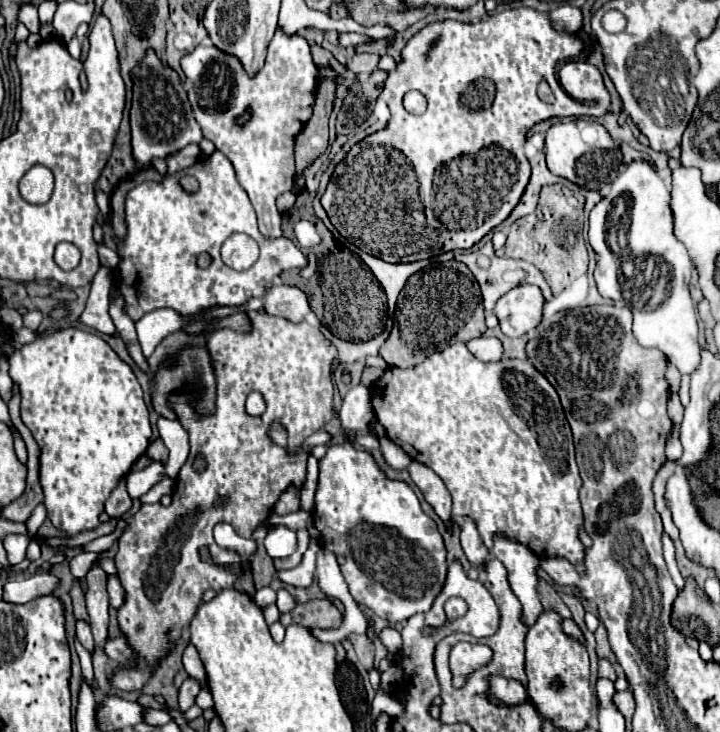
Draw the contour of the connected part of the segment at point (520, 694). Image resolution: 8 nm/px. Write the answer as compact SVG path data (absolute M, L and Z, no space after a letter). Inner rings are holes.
M489 675L487 683L489 683L489 691L509 705L517 705L529 699L525 685L515 679L507 679L503 675Z

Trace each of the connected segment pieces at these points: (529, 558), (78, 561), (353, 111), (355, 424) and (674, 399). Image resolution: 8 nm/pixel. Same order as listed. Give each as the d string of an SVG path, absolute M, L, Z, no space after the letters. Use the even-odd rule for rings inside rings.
M495 535L493 539L493 557L497 557L509 575L509 583L513 593L523 605L521 619L523 625L533 627L543 613L539 595L537 595L537 565L539 557L521 543L515 543L515 539L503 539L503 535Z
M88 552L81 553L81 555L77 555L77 557L73 557L73 559L69 559L69 565L71 565L71 573L79 579L79 583L81 583L81 587L85 589L85 573L91 569L91 565L95 563L99 556L99 553Z
M379 71L369 81L357 83L355 87L349 89L343 109L337 115L337 123L335 123L337 133L351 135L357 131L357 127L361 123L365 123L369 119L369 115L373 113L375 101L383 89L385 79L387 79L387 73Z
M357 385L357 387L349 389L349 393L343 399L343 407L341 407L339 415L341 415L343 429L355 429L355 431L365 429L373 417L369 389L365 385Z
M677 393L671 395L671 399L667 403L667 413L671 417L673 425L675 423L681 423L681 419L683 419L683 405L681 405Z

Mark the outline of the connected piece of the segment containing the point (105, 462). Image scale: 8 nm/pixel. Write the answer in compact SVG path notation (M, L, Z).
M63 329L59 333L39 337L33 343L23 345L19 351L15 351L13 357L9 359L9 377L15 381L15 385L19 387L19 393L21 393L21 419L29 427L29 431L33 433L35 441L41 447L41 487L43 487L43 493L45 493L47 517L51 519L55 529L59 529L63 535L69 535L69 537L73 537L81 531L95 529L99 525L99 515L105 511L107 497L113 493L113 489L119 485L119 481L131 471L135 461L145 453L145 449L149 445L149 437L151 437L149 411L147 411L145 401L143 401L141 385L137 383L131 367L125 365L101 337L97 337L89 331L81 331L81 329Z

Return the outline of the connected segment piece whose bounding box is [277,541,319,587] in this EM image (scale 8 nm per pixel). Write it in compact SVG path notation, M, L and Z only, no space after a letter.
M311 541L307 551L303 553L301 563L295 569L277 573L277 577L283 583L293 585L293 587L309 587L313 583L313 575L315 575L315 555L317 555L317 551L319 551L319 545L315 541Z

